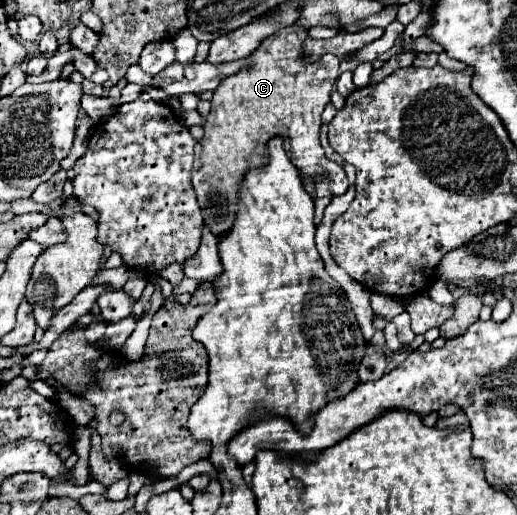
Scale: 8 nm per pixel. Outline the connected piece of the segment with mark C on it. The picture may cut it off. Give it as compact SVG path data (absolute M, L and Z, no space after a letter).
M283 29L267 37L251 55L253 67L225 79L211 99L211 113L203 125L205 137L195 145L193 189L203 211L203 221L215 237L227 235L233 229L239 183L249 169L269 163L267 141L273 137L289 139L291 161L303 179L325 175L331 181L331 195L343 195L349 189L343 167L325 157L319 141L321 113L339 77L339 59L323 55L317 63L305 63L301 51L305 39L307 31L299 29Z

